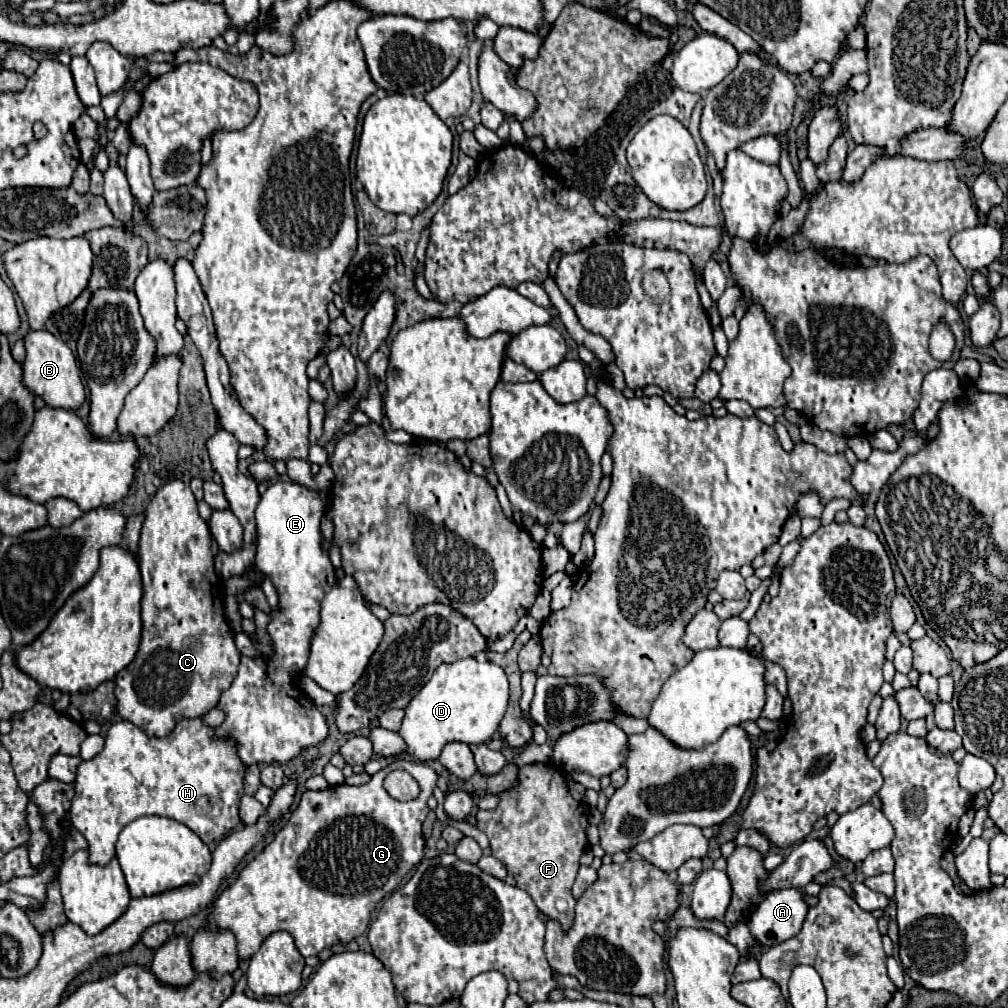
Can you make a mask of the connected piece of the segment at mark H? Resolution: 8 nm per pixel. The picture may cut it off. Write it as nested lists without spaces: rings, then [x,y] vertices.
[[[184,718],[176,724],[176,728],[164,736],[154,738],[140,730],[136,724],[128,720],[114,722],[106,734],[104,750],[98,752],[92,760],[84,760],[78,764],[76,780],[74,780],[74,798],[70,808],[72,826],[86,838],[88,842],[88,862],[92,864],[108,864],[114,858],[114,844],[120,830],[140,818],[140,816],[166,816],[178,820],[180,824],[188,826],[192,832],[204,840],[204,844],[212,844],[224,838],[232,828],[240,824],[238,818],[238,802],[244,794],[242,778],[246,766],[242,764],[236,752],[236,740],[224,738],[216,740],[214,728],[206,726],[202,718]]]

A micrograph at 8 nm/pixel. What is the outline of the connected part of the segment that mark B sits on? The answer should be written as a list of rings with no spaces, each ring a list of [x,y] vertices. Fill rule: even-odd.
[[[32,330],[26,334],[24,384],[52,408],[76,410],[86,400],[86,390],[72,350],[66,346],[66,342],[54,338],[48,330]]]

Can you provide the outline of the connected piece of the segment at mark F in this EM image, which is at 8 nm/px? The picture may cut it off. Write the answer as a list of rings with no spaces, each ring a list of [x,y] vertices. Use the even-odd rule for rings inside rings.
[[[526,764],[518,770],[518,786],[504,790],[498,794],[498,806],[494,810],[480,810],[476,814],[476,826],[488,836],[490,840],[490,848],[492,848],[492,856],[496,856],[508,870],[508,874],[512,874],[516,878],[516,886],[526,890],[534,904],[538,906],[538,910],[548,918],[548,920],[558,920],[562,924],[562,930],[568,932],[572,928],[574,922],[574,906],[576,900],[572,898],[572,884],[576,878],[576,872],[580,868],[580,856],[586,852],[588,848],[588,836],[586,836],[586,828],[588,828],[588,810],[584,804],[580,804],[578,800],[572,798],[572,794],[568,792],[568,784],[566,784],[566,776],[562,770],[548,766],[548,764]],[[558,898],[566,898],[570,904],[570,912],[568,916],[562,916],[554,902]]]

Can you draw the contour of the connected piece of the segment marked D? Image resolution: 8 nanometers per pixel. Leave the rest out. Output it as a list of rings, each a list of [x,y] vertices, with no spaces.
[[[462,658],[440,664],[430,682],[406,706],[406,716],[398,734],[406,740],[408,752],[422,762],[436,760],[446,742],[490,742],[506,712],[508,692],[506,672],[492,662]]]

